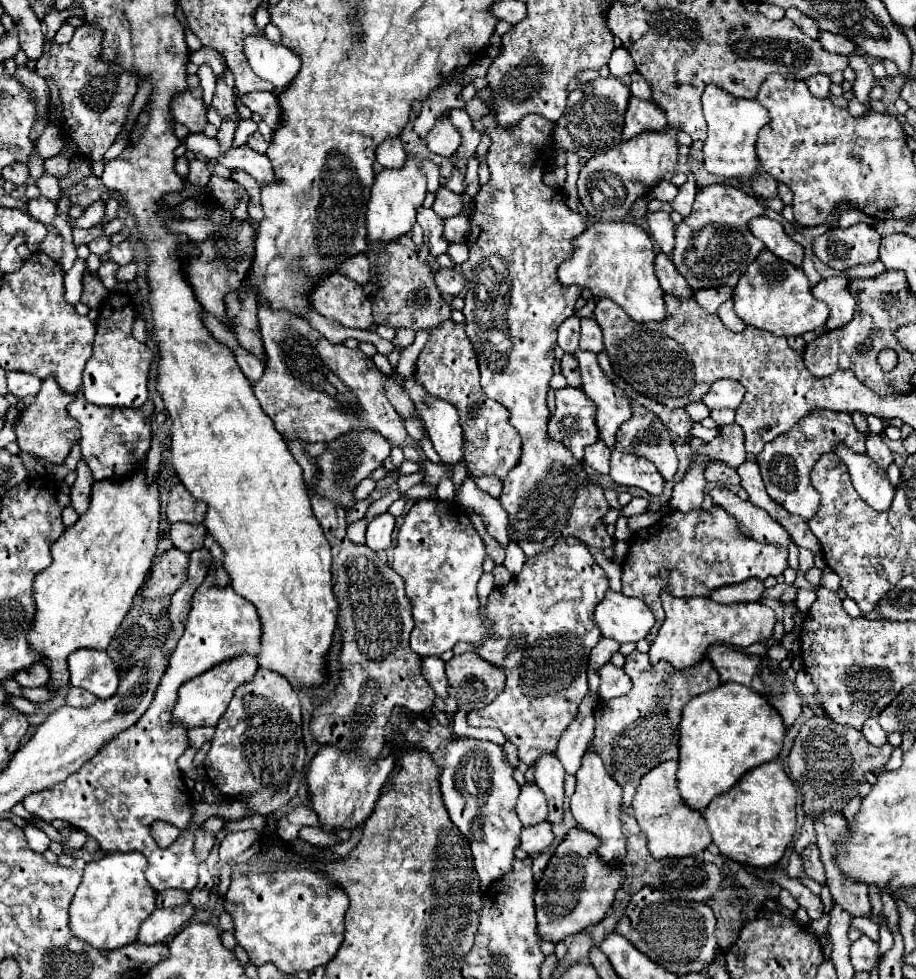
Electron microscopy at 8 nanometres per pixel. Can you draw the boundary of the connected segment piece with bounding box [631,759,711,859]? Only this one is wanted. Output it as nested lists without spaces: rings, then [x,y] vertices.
[[[665,761],[651,769],[651,773],[643,775],[639,789],[633,799],[633,817],[637,819],[639,827],[643,829],[649,845],[649,853],[657,859],[663,857],[689,857],[705,851],[711,843],[711,833],[707,829],[707,821],[703,819],[701,811],[687,807],[677,789],[677,761]]]

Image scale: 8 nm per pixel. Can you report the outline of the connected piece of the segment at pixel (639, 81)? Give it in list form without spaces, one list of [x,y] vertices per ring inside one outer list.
[[[634,71],[631,74],[631,79],[631,95],[637,97],[638,99],[652,101],[652,92],[646,79],[638,71]]]

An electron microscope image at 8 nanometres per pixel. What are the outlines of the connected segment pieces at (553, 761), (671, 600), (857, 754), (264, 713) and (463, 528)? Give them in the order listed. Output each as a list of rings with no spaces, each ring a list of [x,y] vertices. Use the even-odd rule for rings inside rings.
[[[547,751],[533,763],[533,771],[535,771],[535,779],[533,779],[535,785],[547,797],[547,805],[549,805],[547,821],[559,823],[563,819],[563,803],[565,803],[565,793],[563,793],[565,771],[563,771],[563,765],[555,757],[555,753]]]
[[[663,589],[663,609],[665,621],[659,629],[657,639],[651,643],[649,659],[651,665],[659,661],[671,663],[675,669],[685,669],[703,659],[711,643],[725,643],[733,647],[749,647],[761,639],[773,635],[775,613],[763,603],[731,603],[719,605],[711,597],[675,597],[671,591]]]
[[[811,717],[803,723],[791,753],[787,757],[789,777],[797,783],[803,795],[803,811],[807,817],[817,821],[825,811],[843,811],[847,801],[857,795],[857,785],[865,783],[865,773],[883,767],[891,757],[893,747],[885,743],[883,747],[873,747],[865,741],[861,731],[839,725],[829,717]]]
[[[257,669],[247,685],[239,685],[215,727],[205,771],[209,781],[223,791],[223,795],[239,797],[247,793],[247,803],[251,803],[259,815],[275,813],[295,797],[305,771],[305,745],[299,699],[285,677],[267,669]]]
[[[419,499],[409,513],[403,517],[403,525],[397,533],[397,547],[393,549],[393,569],[403,577],[407,597],[413,605],[415,627],[411,631],[411,649],[421,657],[441,655],[453,649],[455,643],[465,641],[471,645],[483,645],[487,639],[489,623],[481,615],[481,605],[477,597],[477,581],[483,573],[485,543],[477,535],[475,527],[469,521],[469,515],[463,507],[439,499]]]

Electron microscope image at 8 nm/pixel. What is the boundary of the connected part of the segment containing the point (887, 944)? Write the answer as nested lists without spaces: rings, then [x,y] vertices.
[[[880,924],[879,934],[880,934],[880,940],[878,942],[879,952],[881,953],[881,955],[884,955],[893,947],[894,939],[885,924]]]

